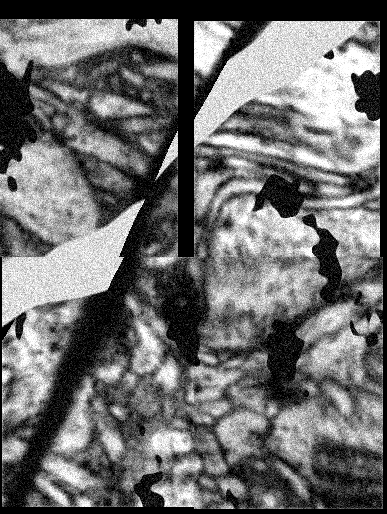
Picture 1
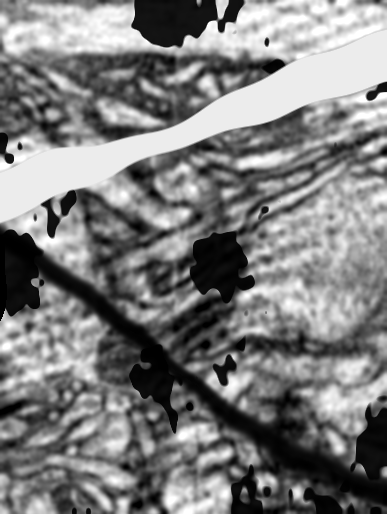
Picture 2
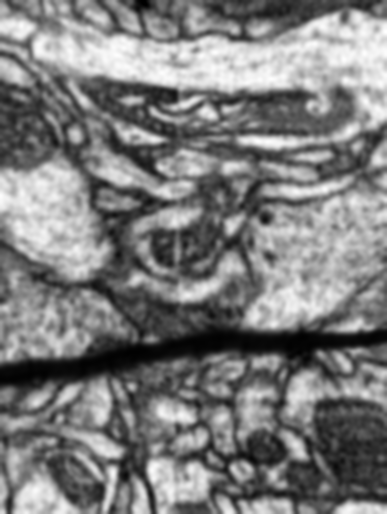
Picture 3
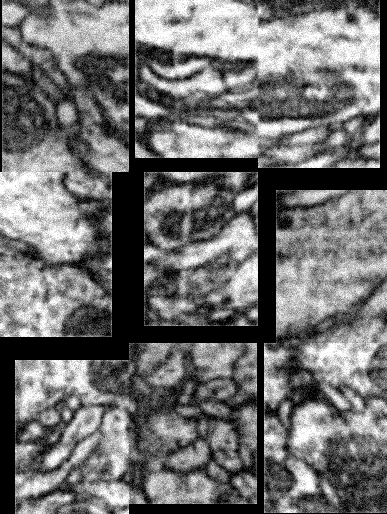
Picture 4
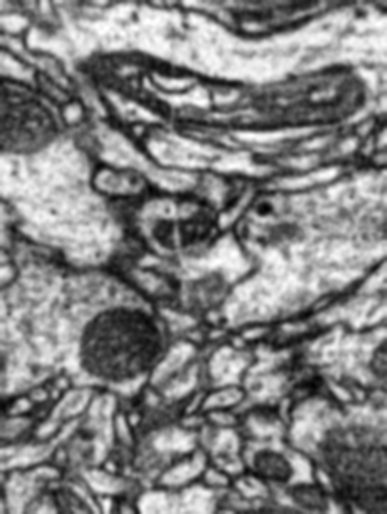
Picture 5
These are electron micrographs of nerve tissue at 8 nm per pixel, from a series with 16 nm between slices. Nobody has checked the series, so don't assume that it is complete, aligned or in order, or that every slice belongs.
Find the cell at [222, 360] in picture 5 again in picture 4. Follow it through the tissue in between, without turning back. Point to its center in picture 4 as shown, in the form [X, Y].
[215, 353]

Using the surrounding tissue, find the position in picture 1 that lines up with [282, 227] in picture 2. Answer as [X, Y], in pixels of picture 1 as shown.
[251, 220]

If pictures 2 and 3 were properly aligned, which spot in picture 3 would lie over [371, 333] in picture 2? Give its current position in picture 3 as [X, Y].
[362, 303]

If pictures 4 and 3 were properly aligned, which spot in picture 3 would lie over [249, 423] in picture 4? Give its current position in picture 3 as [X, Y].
[251, 406]

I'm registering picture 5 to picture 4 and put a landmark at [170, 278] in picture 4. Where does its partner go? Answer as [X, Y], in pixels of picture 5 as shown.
[172, 289]

